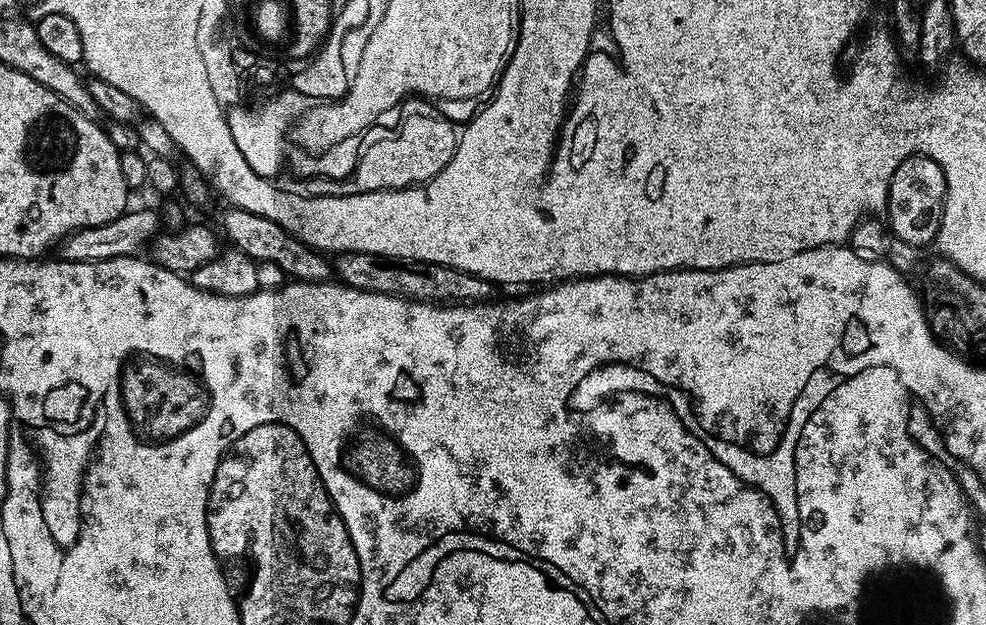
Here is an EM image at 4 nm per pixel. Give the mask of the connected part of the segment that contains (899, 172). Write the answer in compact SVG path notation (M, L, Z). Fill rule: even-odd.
M931 162L900 164L891 176L885 208L886 217L888 216L889 220L887 223L893 237L915 248L922 248L926 244L931 245L940 230L947 196L946 176L940 166Z

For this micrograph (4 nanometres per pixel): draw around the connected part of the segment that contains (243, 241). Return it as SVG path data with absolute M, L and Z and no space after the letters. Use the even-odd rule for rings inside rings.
M225 207L220 216L219 231L224 231L223 239L229 240L231 247L246 254L257 264L274 262L283 270L288 278L305 284L322 284L331 281L334 276L334 264L325 253L311 248L303 240L299 240L293 232L288 232L278 222L266 218L262 214L254 214L250 210Z

